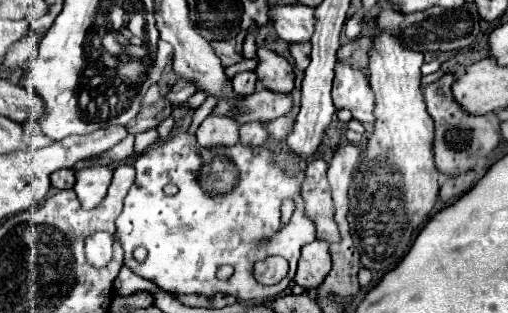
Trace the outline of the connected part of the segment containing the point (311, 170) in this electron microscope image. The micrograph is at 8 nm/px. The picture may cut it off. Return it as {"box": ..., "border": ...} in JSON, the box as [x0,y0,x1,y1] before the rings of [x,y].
{"box":[303,158,339,242],"border":[[[315,158],[305,168],[303,198],[309,218],[317,226],[317,238],[327,242],[339,242],[339,226],[335,224],[335,206],[331,188],[327,184],[327,162]]]}

